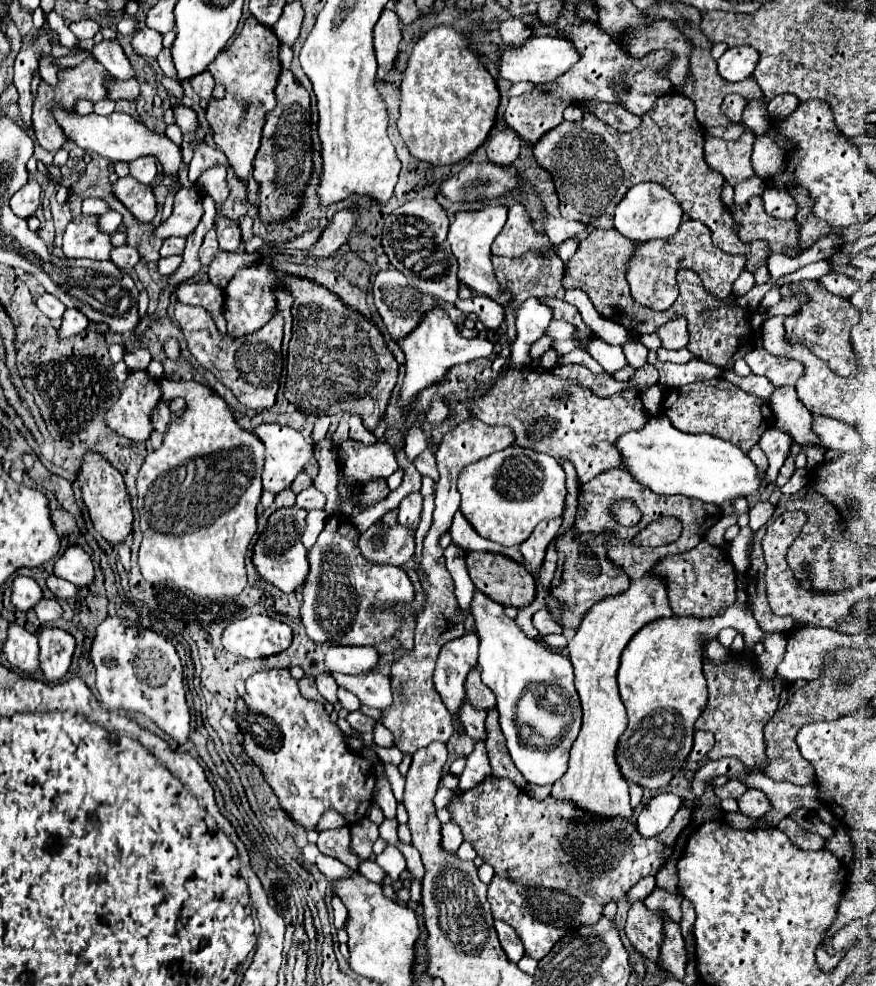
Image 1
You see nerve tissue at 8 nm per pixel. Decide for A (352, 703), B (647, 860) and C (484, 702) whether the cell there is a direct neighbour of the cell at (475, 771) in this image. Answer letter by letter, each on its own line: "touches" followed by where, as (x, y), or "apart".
A: apart
B: touches (476, 785)
C: apart

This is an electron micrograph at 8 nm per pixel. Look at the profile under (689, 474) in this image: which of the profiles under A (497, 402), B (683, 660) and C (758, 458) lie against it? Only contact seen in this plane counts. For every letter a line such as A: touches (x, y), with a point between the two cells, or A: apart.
A: touches (623, 434)
B: apart
C: touches (755, 467)

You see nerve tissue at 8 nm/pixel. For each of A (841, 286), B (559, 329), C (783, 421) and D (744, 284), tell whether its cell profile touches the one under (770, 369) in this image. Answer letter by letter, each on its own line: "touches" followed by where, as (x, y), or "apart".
A: apart
B: apart
C: touches (785, 385)
D: apart

